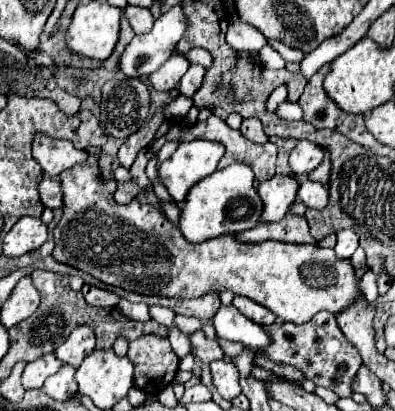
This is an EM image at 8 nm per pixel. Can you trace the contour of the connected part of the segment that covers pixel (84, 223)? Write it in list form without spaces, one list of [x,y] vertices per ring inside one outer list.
[[[98,155],[88,159],[88,165],[76,165],[68,171],[62,171],[62,191],[64,191],[64,215],[54,229],[56,247],[52,255],[76,269],[90,273],[106,285],[122,287],[128,291],[144,295],[166,295],[192,299],[204,293],[232,291],[234,295],[244,295],[264,307],[268,307],[276,317],[292,323],[306,323],[318,311],[326,309],[334,315],[342,313],[358,299],[364,297],[360,289],[360,277],[356,275],[350,259],[336,257],[334,249],[322,249],[318,245],[292,245],[282,241],[264,241],[264,243],[236,243],[234,235],[220,239],[208,239],[208,243],[190,243],[172,225],[162,211],[150,207],[148,203],[134,199],[128,205],[118,205],[114,201],[116,179],[110,171],[112,157]]]

